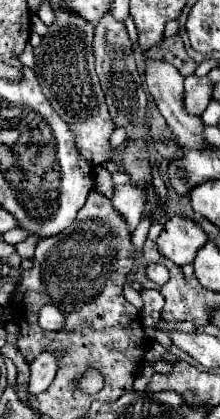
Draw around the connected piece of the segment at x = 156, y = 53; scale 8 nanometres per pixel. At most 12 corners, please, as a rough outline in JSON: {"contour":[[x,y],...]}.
{"contour":[[179,35],[143,51],[145,61],[165,61],[187,77],[197,63]]}

